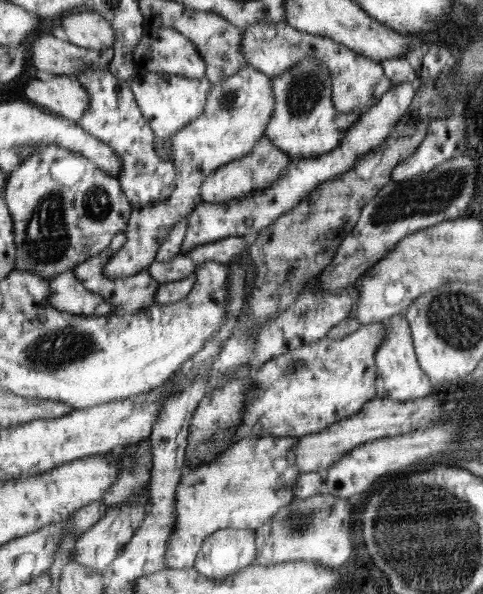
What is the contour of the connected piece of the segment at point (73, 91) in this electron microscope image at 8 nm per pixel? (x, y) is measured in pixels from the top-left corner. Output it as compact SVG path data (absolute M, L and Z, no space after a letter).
M51 75L28 83L24 97L29 102L55 115L81 125L82 115L90 106L90 95L76 78Z

